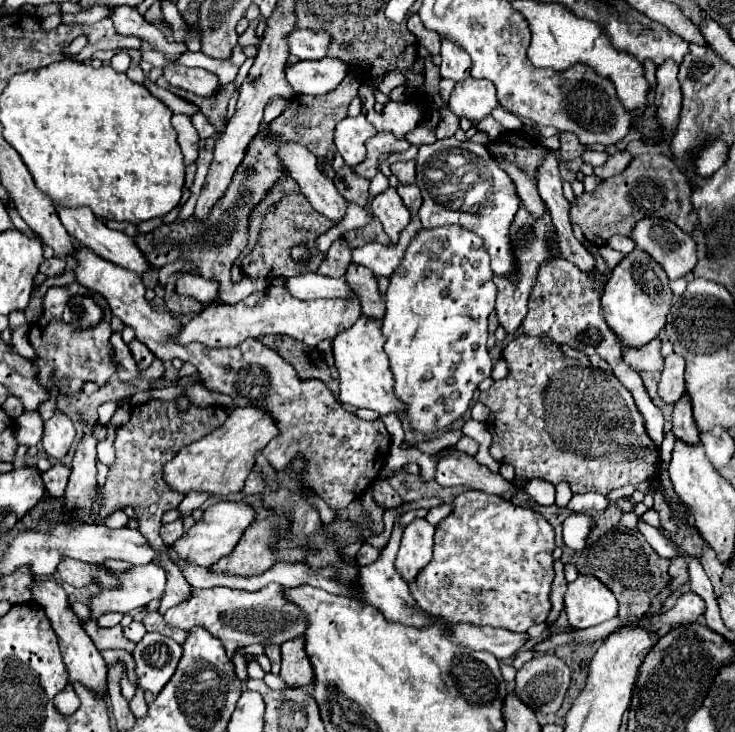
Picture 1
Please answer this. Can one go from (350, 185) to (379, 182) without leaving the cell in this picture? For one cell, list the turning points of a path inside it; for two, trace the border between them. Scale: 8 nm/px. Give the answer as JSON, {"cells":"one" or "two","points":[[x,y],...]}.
{"cells":"two","points":[[364,207],[368,203],[370,181]]}

